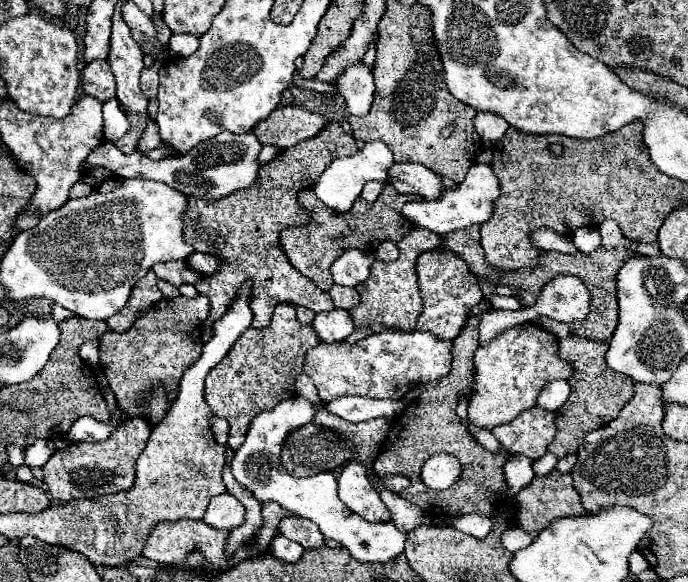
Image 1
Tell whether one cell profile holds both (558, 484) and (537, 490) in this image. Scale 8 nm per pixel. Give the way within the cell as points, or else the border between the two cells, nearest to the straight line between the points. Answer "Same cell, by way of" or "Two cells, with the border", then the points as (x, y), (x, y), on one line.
Same cell, by way of (543, 480)

